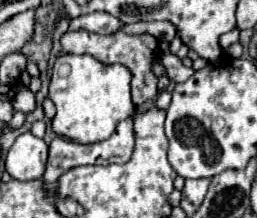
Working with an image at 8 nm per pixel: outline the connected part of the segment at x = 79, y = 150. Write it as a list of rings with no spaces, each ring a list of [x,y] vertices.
[[[124,119],[120,125],[116,125],[116,131],[98,143],[88,143],[80,145],[76,141],[68,141],[66,137],[54,137],[50,143],[50,155],[48,155],[48,165],[42,175],[44,189],[48,193],[56,193],[58,189],[58,179],[64,175],[68,169],[80,167],[80,165],[110,165],[110,163],[126,163],[134,151],[134,133],[132,133],[132,119]]]

